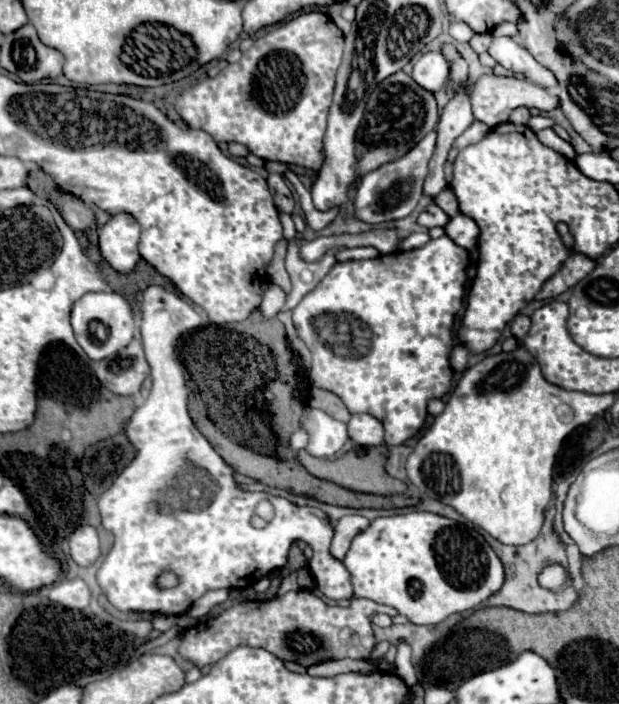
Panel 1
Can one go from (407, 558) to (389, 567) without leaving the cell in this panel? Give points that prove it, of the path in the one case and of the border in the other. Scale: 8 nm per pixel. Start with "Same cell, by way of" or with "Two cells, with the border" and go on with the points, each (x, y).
Same cell, by way of (398, 564)

